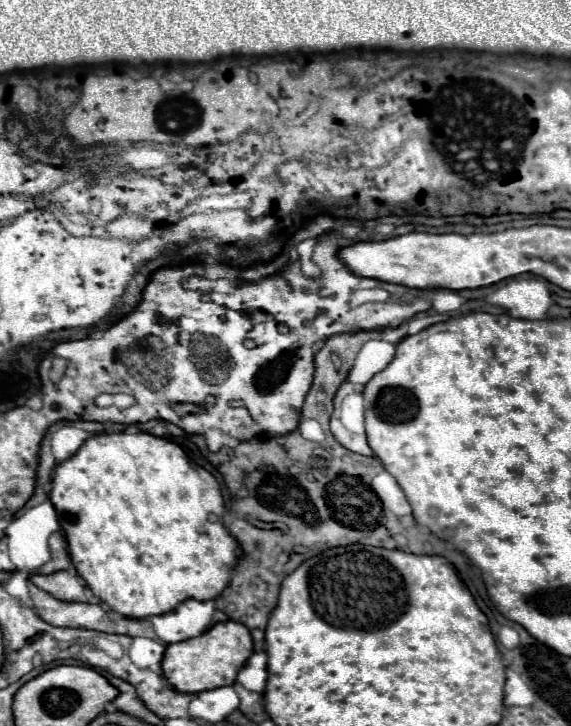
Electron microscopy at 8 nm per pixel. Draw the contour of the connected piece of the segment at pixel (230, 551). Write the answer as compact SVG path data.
M101 433L101 435L91 435L85 445L67 461L59 463L55 467L55 479L51 483L51 503L57 509L59 523L65 531L67 543L69 543L69 555L71 561L77 569L77 573L85 579L85 583L91 587L91 591L107 603L113 611L125 615L125 617L153 617L153 615L163 615L167 611L173 611L181 601L185 599L199 599L199 601L209 601L215 599L231 581L231 569L239 561L239 555L243 555L243 549L239 541L225 529L223 525L223 497L219 483L215 477L205 471L203 467L195 465L185 451L169 439L161 439L149 433Z

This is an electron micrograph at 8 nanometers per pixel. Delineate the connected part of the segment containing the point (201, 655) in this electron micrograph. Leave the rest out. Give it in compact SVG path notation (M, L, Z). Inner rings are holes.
M223 621L215 623L209 631L205 631L199 637L167 645L161 669L165 679L177 691L199 693L215 687L233 685L239 669L247 663L251 655L253 655L253 639L247 627L243 627L243 623L237 621Z

